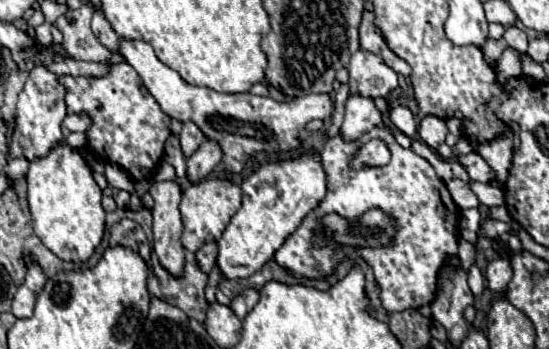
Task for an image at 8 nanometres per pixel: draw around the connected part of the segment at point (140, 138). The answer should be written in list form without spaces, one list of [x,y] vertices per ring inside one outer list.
[[[112,64],[106,76],[84,78],[84,76],[58,76],[66,88],[66,110],[68,114],[90,116],[86,130],[88,146],[102,162],[122,166],[136,182],[150,180],[164,154],[164,142],[170,136],[170,118],[158,110],[150,92],[142,86],[138,72],[128,64]]]

